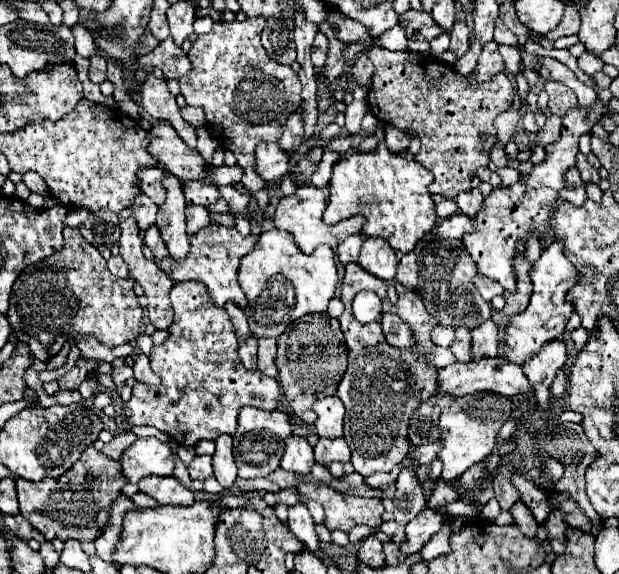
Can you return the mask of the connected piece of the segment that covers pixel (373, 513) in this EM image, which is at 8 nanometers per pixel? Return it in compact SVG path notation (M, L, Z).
M299 483L297 491L301 497L315 499L323 505L325 509L325 521L323 525L329 531L341 529L349 533L355 525L369 525L369 527L379 527L381 525L381 513L383 513L383 503L381 499L363 499L363 497L349 497L335 493L327 485L307 485Z

